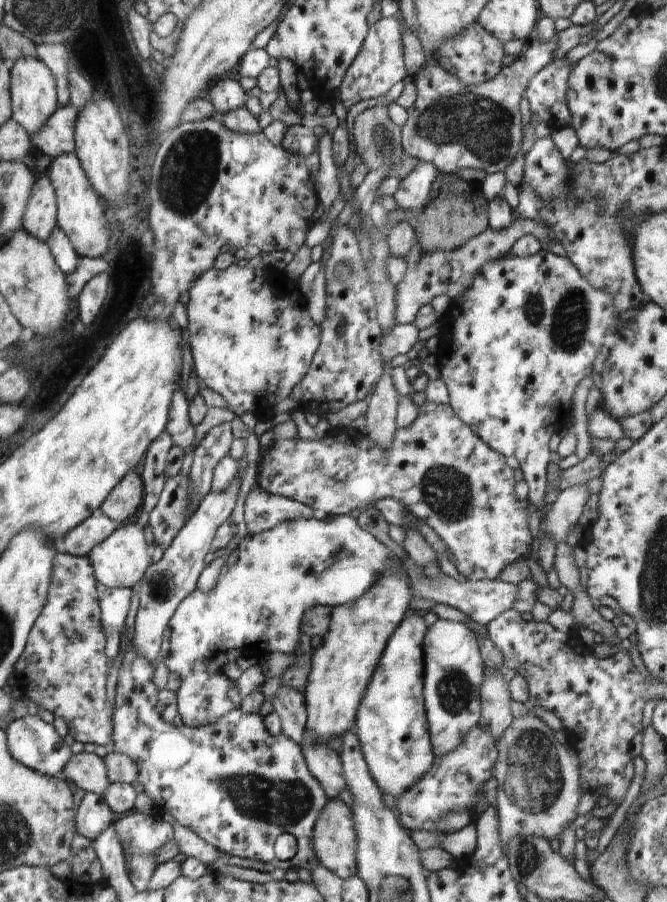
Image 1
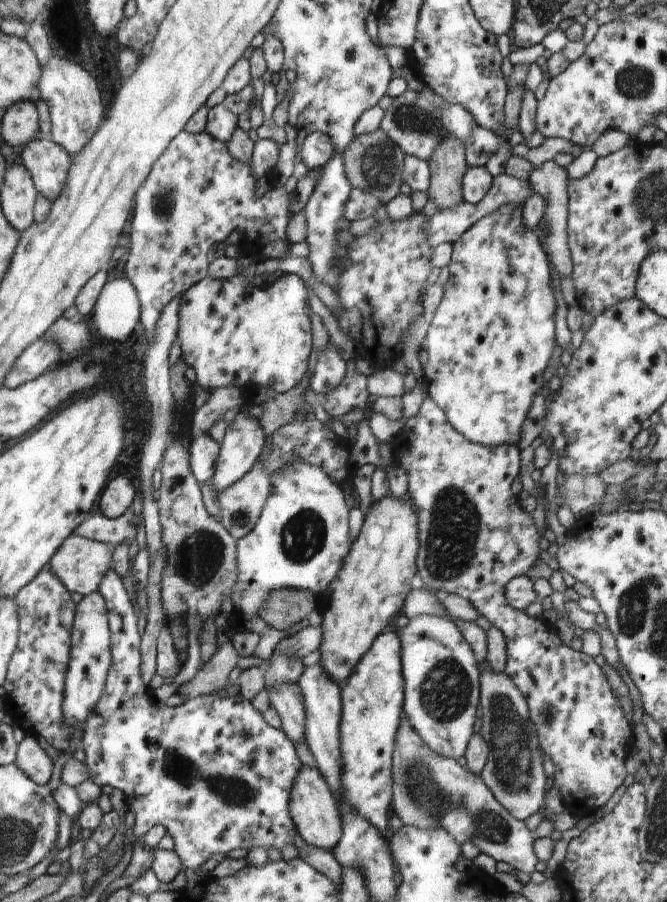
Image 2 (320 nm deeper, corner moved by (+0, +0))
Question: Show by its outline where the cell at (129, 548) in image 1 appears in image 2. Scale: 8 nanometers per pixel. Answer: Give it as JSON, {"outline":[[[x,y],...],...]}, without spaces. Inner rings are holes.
{"outline":[[[70,536],[64,540],[64,548],[52,556],[52,564],[49,564],[50,570],[64,582],[64,586],[69,592],[76,592],[82,596],[91,595],[99,592],[100,583],[103,582],[104,576],[112,570],[112,546],[80,536]]]}

